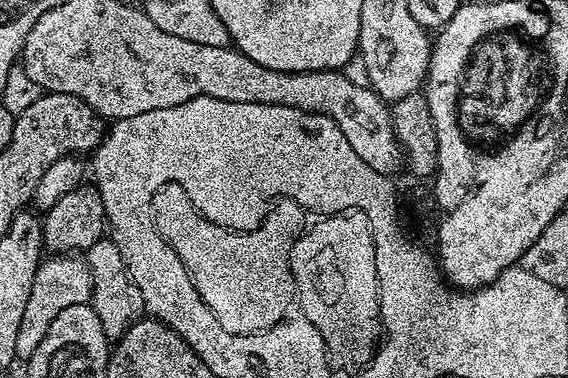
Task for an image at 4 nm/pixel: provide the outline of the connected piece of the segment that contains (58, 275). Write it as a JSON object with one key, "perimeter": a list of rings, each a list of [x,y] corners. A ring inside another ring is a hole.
{"perimeter":[[[59,255],[46,257],[38,264],[38,272],[32,281],[32,294],[28,297],[28,306],[24,309],[24,317],[20,317],[20,330],[16,336],[16,353],[18,359],[25,361],[40,349],[40,341],[48,334],[52,321],[68,305],[80,305],[90,302],[92,277],[86,267],[86,260],[74,255]],[[50,258],[50,259],[49,259]]]}

